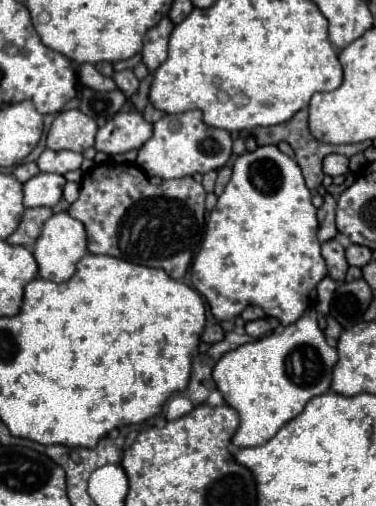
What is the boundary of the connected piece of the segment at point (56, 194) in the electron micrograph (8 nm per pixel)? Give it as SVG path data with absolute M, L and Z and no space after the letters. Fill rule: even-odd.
M39 173L25 183L23 203L25 207L55 207L63 197L63 185L67 179L59 173Z

